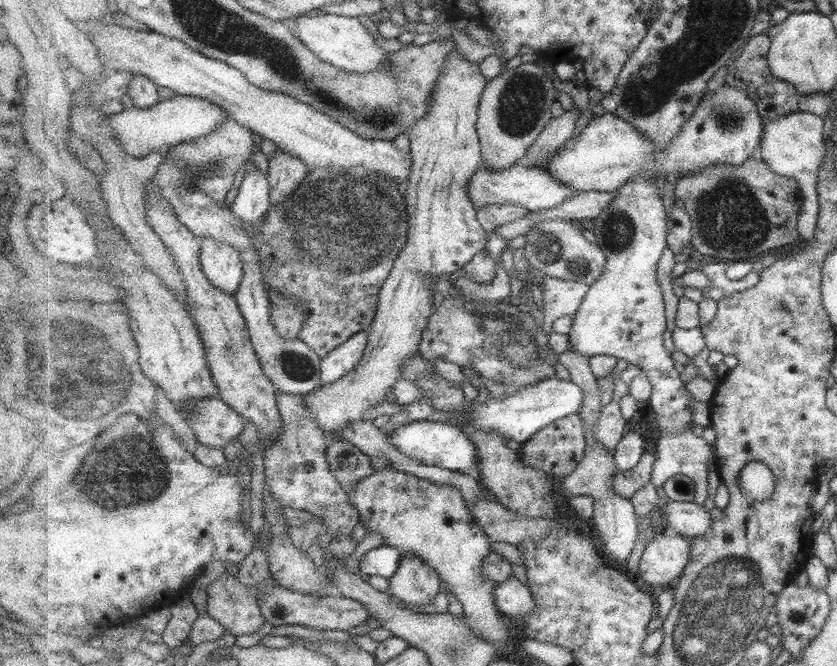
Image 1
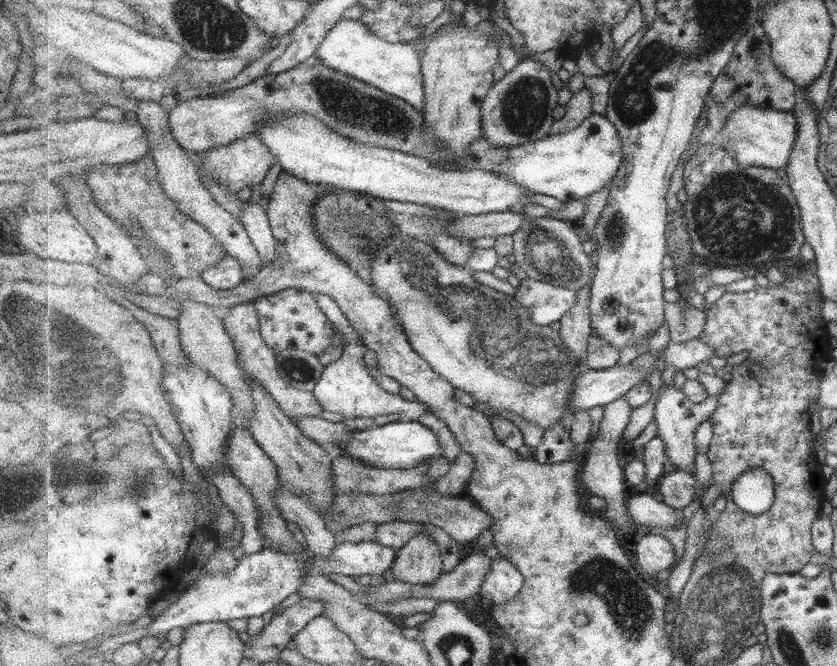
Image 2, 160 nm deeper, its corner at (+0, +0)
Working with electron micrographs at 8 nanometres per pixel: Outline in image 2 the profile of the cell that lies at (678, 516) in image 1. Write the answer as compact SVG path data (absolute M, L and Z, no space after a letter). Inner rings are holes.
M649 492L630 497L628 500L628 511L635 526L655 526L661 528L665 526L670 530L670 526L676 526L681 520L681 509L675 509L664 501L655 500Z

